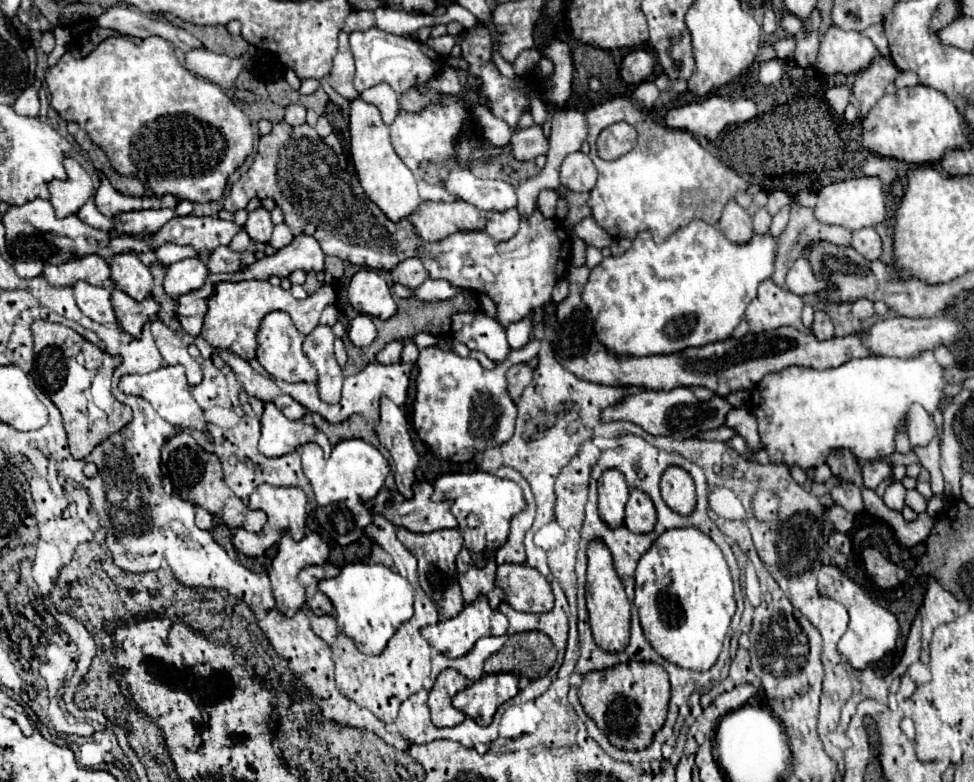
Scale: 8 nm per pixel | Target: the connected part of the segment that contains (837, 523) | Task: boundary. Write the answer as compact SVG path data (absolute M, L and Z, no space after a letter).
M832 506L832 508L826 510L826 516L830 518L830 522L834 524L834 528L838 532L850 532L852 520L854 520L854 514L852 512L848 512L848 510L840 508L840 506Z

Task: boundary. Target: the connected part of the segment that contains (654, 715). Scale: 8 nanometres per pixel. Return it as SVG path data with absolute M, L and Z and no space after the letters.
M650 662L648 666L612 666L606 670L594 670L582 676L578 698L588 716L618 748L638 750L652 742L656 730L662 728L670 702L670 680L666 670Z

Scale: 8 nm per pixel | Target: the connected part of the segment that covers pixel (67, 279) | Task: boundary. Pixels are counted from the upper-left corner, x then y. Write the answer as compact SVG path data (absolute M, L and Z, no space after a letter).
M88 254L82 258L72 258L64 264L48 264L48 268L44 268L44 276L52 280L52 284L60 286L72 286L78 280L102 286L110 278L110 266L102 256Z

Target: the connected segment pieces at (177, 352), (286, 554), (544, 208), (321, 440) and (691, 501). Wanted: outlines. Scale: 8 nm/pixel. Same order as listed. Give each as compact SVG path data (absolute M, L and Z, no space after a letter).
M160 320L152 322L152 334L156 340L156 346L162 354L162 358L166 360L166 364L174 366L174 364L182 364L186 368L186 378L190 386L200 384L202 380L202 370L200 364L188 354L188 348L184 346L184 342Z
M288 534L282 536L282 540L278 544L278 554L272 560L271 567L267 570L267 573L270 578L272 592L274 592L276 606L284 616L292 618L306 602L306 592L304 592L304 586L298 582L298 572L302 568L306 568L306 566L324 564L326 558L328 558L328 546L318 534L308 534L300 542L294 542Z
M542 190L538 196L538 210L542 212L544 218L554 220L556 218L556 204L558 204L558 196L552 190Z
M268 402L262 414L262 438L260 438L260 452L268 458L278 458L288 452L294 452L298 446L316 442L324 450L324 458L330 456L330 442L328 438L314 426L304 422L288 420L276 404Z
M668 466L660 478L660 490L664 502L680 514L692 512L696 506L696 494L694 494L694 480L684 468L680 466Z

